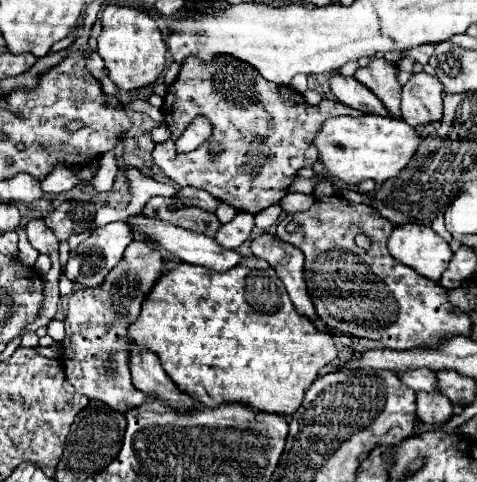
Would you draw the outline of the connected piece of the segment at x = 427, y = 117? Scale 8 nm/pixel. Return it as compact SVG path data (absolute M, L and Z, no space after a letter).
M425 72L411 74L401 92L403 120L415 128L441 120L441 102L443 86L435 76Z

